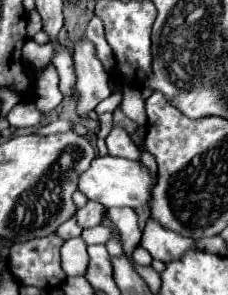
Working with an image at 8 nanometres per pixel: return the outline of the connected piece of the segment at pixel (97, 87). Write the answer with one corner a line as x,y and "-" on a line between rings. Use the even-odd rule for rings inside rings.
74,38
74,64
76,64
76,90
80,94
76,110
80,116
88,116
98,102
112,94
108,86
110,74
104,70
96,56
96,46
88,38

